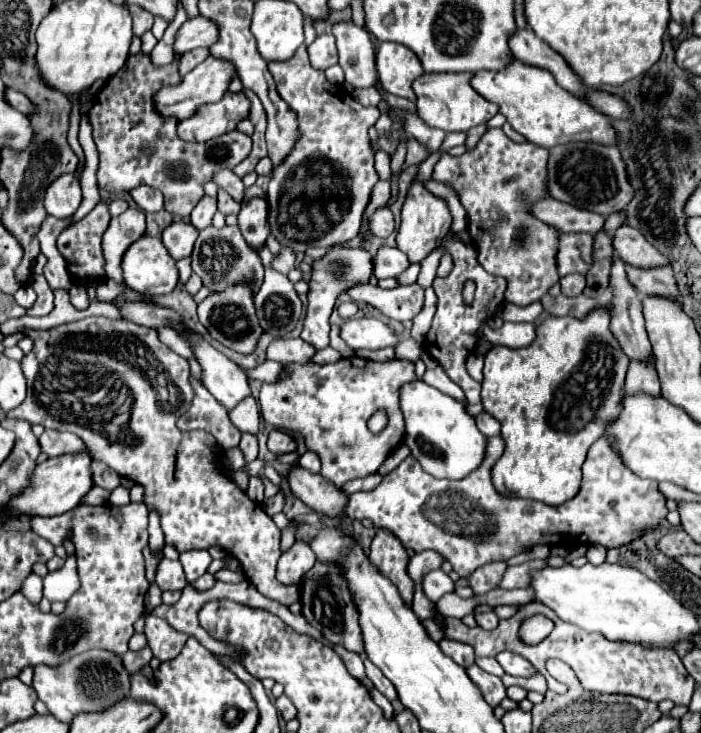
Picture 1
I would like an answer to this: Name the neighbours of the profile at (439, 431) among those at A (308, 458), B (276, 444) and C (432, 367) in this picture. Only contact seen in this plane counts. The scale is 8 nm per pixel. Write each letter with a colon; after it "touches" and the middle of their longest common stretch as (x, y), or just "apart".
A: apart
B: apart
C: touches (441, 390)

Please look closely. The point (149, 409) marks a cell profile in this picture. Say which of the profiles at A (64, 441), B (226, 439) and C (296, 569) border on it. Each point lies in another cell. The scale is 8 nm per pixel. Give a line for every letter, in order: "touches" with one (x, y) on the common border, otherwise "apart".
A: touches (71, 433)
B: touches (187, 410)
C: touches (276, 577)

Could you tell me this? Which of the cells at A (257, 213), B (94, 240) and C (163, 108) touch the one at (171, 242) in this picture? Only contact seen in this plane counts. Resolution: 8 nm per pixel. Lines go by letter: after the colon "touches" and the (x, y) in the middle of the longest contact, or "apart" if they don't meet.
A: apart
B: apart
C: apart

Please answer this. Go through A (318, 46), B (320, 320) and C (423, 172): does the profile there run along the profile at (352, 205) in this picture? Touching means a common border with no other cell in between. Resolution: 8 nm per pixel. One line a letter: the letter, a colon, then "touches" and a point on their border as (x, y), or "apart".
A: touches (310, 62)
B: touches (335, 246)
C: apart

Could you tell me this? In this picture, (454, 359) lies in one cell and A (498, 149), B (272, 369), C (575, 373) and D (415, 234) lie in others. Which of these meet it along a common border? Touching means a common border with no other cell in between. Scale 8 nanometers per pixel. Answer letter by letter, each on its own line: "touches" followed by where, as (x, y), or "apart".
A: touches (489, 272)
B: apart
C: touches (480, 392)
D: touches (443, 239)

